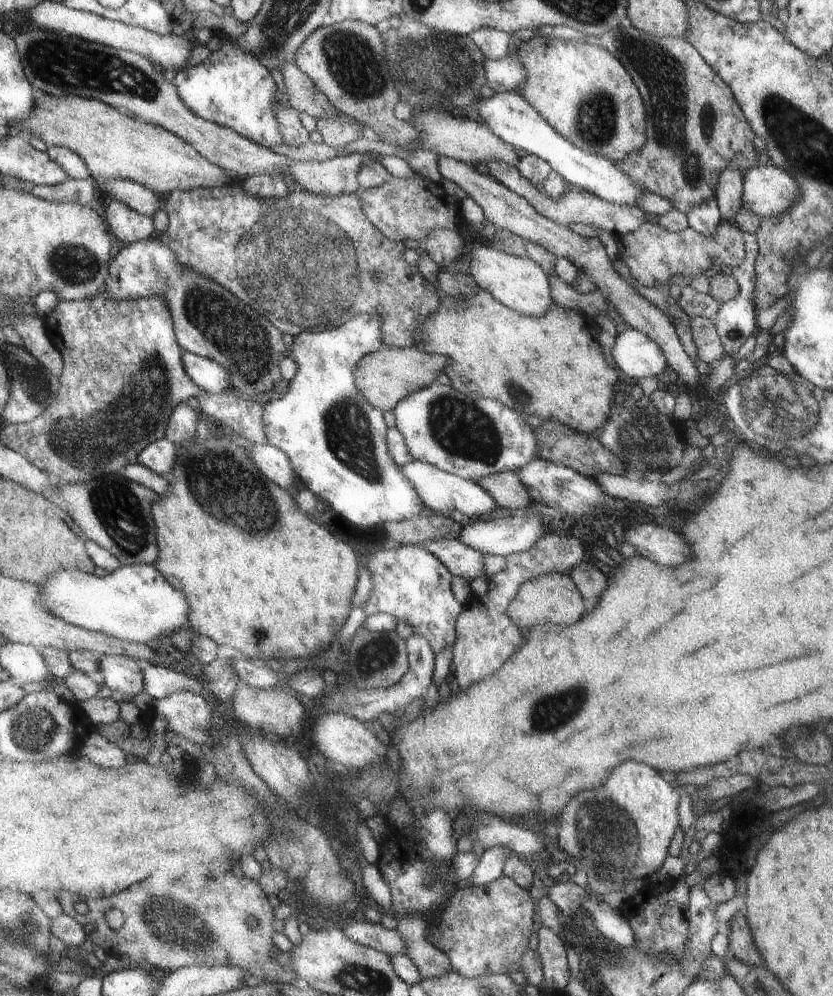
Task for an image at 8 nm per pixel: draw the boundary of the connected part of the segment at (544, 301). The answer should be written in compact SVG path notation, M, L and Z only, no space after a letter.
M475 244L473 248L467 250L467 256L471 258L467 274L477 280L481 290L489 290L505 306L527 316L543 316L555 304L555 298L549 286L549 276L547 276L549 272L533 258L513 256L491 244L489 246Z

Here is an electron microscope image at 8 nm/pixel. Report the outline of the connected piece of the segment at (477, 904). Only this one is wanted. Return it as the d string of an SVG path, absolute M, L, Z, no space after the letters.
M503 876L487 886L465 884L455 890L445 912L437 916L437 922L429 928L429 940L451 958L455 972L471 980L487 974L501 976L521 970L521 956L537 936L533 918L535 902L513 878Z

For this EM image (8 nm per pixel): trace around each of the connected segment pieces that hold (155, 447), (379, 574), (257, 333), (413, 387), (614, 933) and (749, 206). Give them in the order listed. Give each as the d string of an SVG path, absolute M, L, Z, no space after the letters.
M167 438L153 442L139 454L137 464L147 466L149 470L153 470L161 476L171 476L171 472L175 470L175 464L179 462L179 450L175 446L177 444Z
M415 544L395 546L381 552L365 554L361 556L361 562L363 568L373 574L371 600L361 606L367 616L393 614L399 622L411 626L415 634L427 638L437 654L457 644L457 622L467 604L461 604L453 596L451 580L455 574L435 552L431 552L427 546Z
M157 236L147 242L127 246L115 262L111 262L111 278L105 286L111 296L119 300L149 298L153 294L167 296L181 348L221 362L231 374L233 392L247 396L265 394L273 392L279 380L285 380L281 364L289 354L289 346L283 340L283 330L221 284L199 274L197 270L181 266L177 254L159 242Z
M385 344L381 350L365 356L363 362L359 362L359 366L355 370L355 384L359 386L361 394L367 398L367 402L371 406L375 406L377 410L383 410L383 412L391 412L391 410L395 412L395 408L405 398L409 398L417 390L429 388L433 382L437 382L439 374L445 372L449 362L451 360L447 356L423 352L419 346L401 350L401 348Z
M593 896L585 904L585 908L591 910L593 920L597 924L597 930L601 932L601 938L611 940L613 944L625 946L625 948L631 948L631 946L637 944L637 936L635 936L633 926L629 924L629 920L625 920L625 918L619 916L621 910L615 910L613 906L601 902L597 896Z
M755 166L743 174L743 210L763 218L783 214L797 200L795 180L777 166Z

